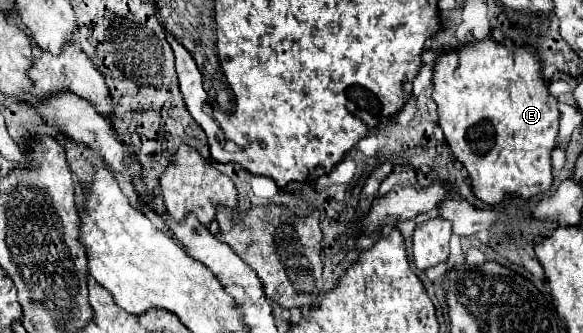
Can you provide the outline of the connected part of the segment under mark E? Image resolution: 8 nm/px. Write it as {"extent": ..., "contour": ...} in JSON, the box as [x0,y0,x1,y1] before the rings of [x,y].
{"extent":[433,40,559,204],"contour":[[[481,40],[473,46],[441,54],[433,74],[433,102],[437,104],[439,126],[455,158],[465,166],[471,178],[473,194],[485,204],[499,204],[505,196],[517,194],[523,200],[543,194],[553,184],[551,152],[557,146],[559,110],[557,100],[541,80],[539,58],[535,52],[515,46],[507,48],[495,40]]]}

